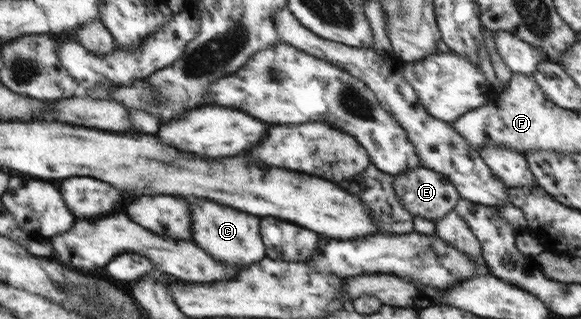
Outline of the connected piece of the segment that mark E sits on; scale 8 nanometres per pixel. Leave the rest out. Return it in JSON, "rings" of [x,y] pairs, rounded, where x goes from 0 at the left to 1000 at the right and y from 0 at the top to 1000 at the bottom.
{"rings":[[[723,520],[676,549],[675,583],[695,658],[745,696],[780,658],[792,627],[790,602],[764,552]]]}

